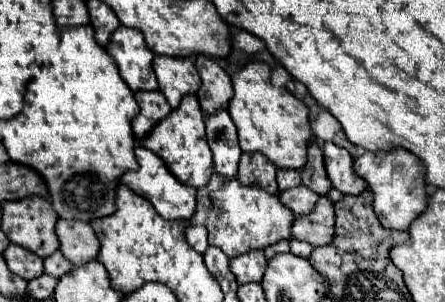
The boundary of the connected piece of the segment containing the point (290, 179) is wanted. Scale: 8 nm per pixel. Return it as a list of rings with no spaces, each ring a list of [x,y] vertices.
[[[278,169],[278,189],[292,189],[296,185],[302,185],[300,181],[300,171],[290,171],[290,169]]]

